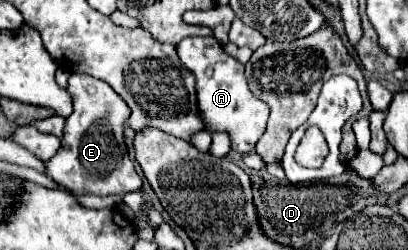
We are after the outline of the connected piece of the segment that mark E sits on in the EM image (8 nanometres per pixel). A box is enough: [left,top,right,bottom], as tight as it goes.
[44,75,142,197]

